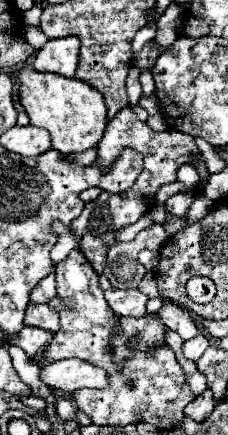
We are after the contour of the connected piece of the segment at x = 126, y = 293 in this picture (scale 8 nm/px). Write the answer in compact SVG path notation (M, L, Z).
M110 288L104 294L106 294L106 300L108 300L108 306L116 314L120 314L120 316L132 316L132 318L146 316L148 296L142 294L138 288L132 288L132 290Z

